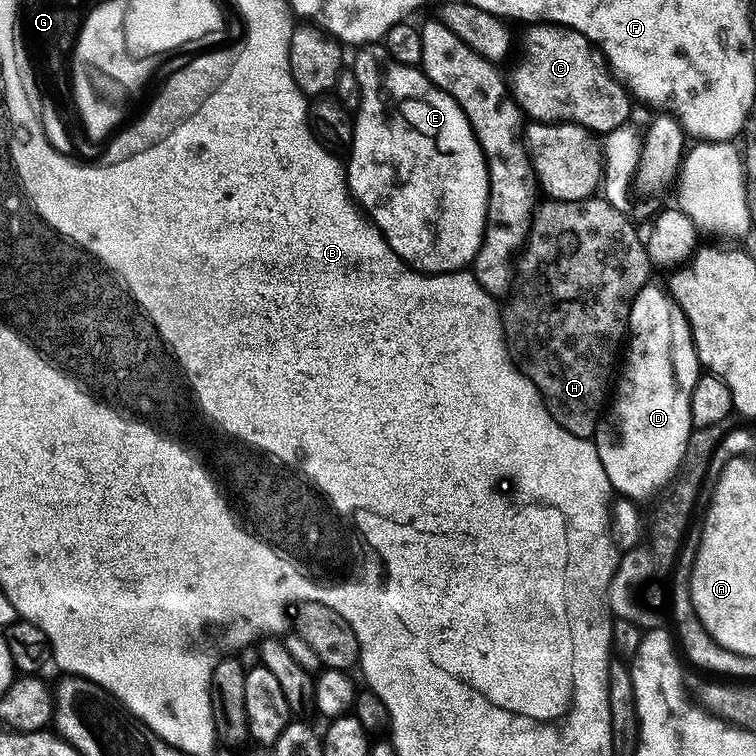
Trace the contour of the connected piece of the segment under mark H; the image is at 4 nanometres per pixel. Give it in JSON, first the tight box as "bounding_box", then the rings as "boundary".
{"bounding_box":[502,194,654,438],"boundary":[[[596,194],[589,196],[587,200],[545,199],[532,214],[532,224],[528,227],[528,237],[524,239],[524,247],[520,249],[518,259],[514,265],[512,286],[502,304],[502,323],[504,325],[504,342],[507,355],[511,356],[512,363],[524,373],[528,381],[540,392],[540,399],[543,400],[544,405],[550,410],[550,414],[554,419],[575,436],[592,438],[596,435],[596,426],[602,419],[606,401],[610,396],[610,385],[614,380],[614,369],[618,364],[618,353],[626,340],[630,306],[638,292],[649,284],[651,276],[648,275],[654,271],[654,265],[648,258],[645,241],[642,239],[641,234],[639,236],[636,233],[636,228],[632,225],[630,216],[627,211],[616,209],[608,200]]]}

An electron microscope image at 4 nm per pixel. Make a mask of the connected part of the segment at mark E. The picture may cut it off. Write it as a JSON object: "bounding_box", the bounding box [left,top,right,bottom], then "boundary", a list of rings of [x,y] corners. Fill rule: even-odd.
{"bounding_box":[346,43,488,274],"boundary":[[[383,43],[366,44],[355,49],[356,57],[350,60],[350,70],[358,78],[360,87],[360,104],[354,109],[352,125],[352,146],[346,152],[346,171],[348,173],[348,190],[352,193],[359,211],[363,212],[375,224],[378,231],[384,235],[388,245],[398,254],[405,264],[429,274],[441,272],[459,272],[467,269],[475,260],[482,246],[486,214],[488,213],[488,163],[482,154],[482,146],[458,102],[450,98],[419,67],[398,62],[386,49]]]}

